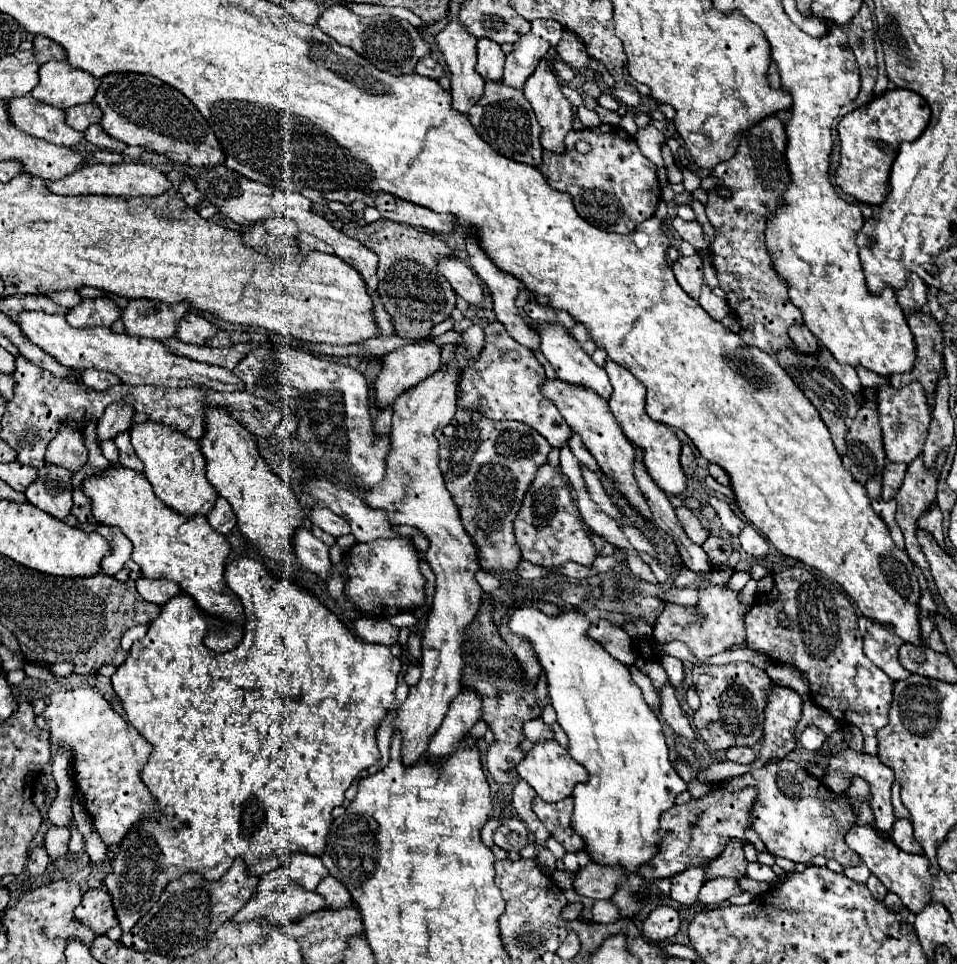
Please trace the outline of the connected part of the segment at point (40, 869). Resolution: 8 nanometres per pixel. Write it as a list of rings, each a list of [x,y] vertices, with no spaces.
[[[36,847],[36,849],[32,849],[32,853],[28,857],[26,869],[28,869],[30,877],[42,877],[46,867],[48,867],[48,863],[50,863],[50,859],[48,859],[46,849],[44,847]]]

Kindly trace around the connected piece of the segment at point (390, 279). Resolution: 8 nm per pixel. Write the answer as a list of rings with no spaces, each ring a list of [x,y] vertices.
[[[378,219],[364,227],[350,221],[342,227],[342,233],[360,241],[364,247],[368,247],[380,257],[378,293],[386,311],[394,319],[396,335],[406,339],[426,339],[436,323],[442,323],[450,317],[456,305],[456,293],[446,281],[446,277],[438,273],[438,259],[450,257],[452,251],[442,239],[422,229],[400,225],[388,219]]]

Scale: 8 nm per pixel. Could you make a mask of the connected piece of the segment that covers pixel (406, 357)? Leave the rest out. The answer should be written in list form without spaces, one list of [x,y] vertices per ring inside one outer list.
[[[416,343],[416,345],[404,345],[400,349],[390,351],[388,355],[382,357],[382,371],[378,373],[378,377],[374,379],[374,391],[376,391],[376,407],[378,409],[386,409],[388,405],[392,405],[396,401],[396,397],[408,389],[412,389],[414,385],[418,385],[420,381],[424,381],[426,377],[434,375],[440,367],[440,347],[434,343]]]

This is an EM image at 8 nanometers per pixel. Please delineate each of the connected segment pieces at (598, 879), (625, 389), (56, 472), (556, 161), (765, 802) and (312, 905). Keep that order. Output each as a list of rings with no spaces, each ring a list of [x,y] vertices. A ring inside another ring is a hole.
[[[588,863],[576,873],[574,891],[588,899],[610,899],[610,895],[616,891],[616,885],[624,879],[622,875],[622,869]]]
[[[612,361],[606,363],[606,373],[610,377],[610,383],[614,387],[614,395],[608,401],[610,403],[610,411],[616,417],[616,421],[622,425],[624,435],[640,449],[644,449],[644,465],[652,477],[652,481],[668,495],[680,495],[686,489],[686,475],[680,467],[680,439],[674,435],[674,431],[658,421],[652,421],[646,411],[644,411],[644,385],[630,375],[626,369],[614,365]]]
[[[44,463],[44,469],[38,469],[38,477],[36,481],[24,491],[26,499],[36,505],[38,509],[46,511],[48,515],[56,517],[56,519],[66,519],[70,515],[72,509],[72,479],[70,479],[70,471],[62,469],[54,463]]]
[[[602,123],[592,129],[570,131],[566,137],[566,149],[564,155],[544,151],[538,169],[552,189],[572,195],[576,211],[586,217],[590,225],[602,231],[630,233],[638,223],[654,215],[662,195],[656,165],[640,153],[636,139],[622,127]],[[578,139],[588,141],[592,151],[586,155],[578,153],[574,147]]]
[[[778,759],[754,773],[732,777],[726,781],[732,791],[754,785],[758,789],[758,801],[754,803],[754,831],[764,841],[766,849],[774,857],[786,857],[794,863],[808,863],[814,855],[838,861],[842,867],[860,865],[862,859],[844,843],[844,835],[854,825],[874,825],[874,815],[868,803],[854,805],[846,795],[834,795],[826,785],[810,775],[798,763]]]
[[[278,869],[278,873],[270,871],[270,873],[266,873],[264,877],[260,877],[256,895],[248,901],[248,905],[244,905],[244,907],[232,917],[232,923],[238,925],[238,923],[246,923],[246,921],[252,921],[252,919],[262,917],[262,919],[266,919],[270,925],[284,925],[284,923],[292,923],[292,921],[298,921],[298,919],[314,913],[314,911],[318,909],[318,903],[320,903],[318,893],[312,893],[312,891],[302,889],[296,881],[292,881],[292,879],[284,873],[284,869],[282,869],[282,873],[280,873],[280,869]]]

